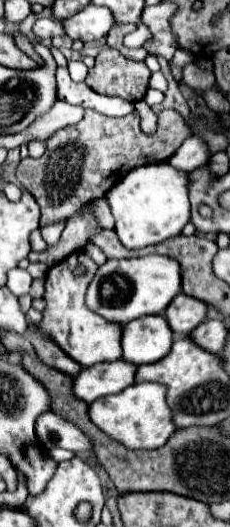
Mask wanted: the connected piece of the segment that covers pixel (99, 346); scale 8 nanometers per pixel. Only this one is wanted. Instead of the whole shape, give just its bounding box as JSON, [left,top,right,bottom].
[31,251,123,367]

